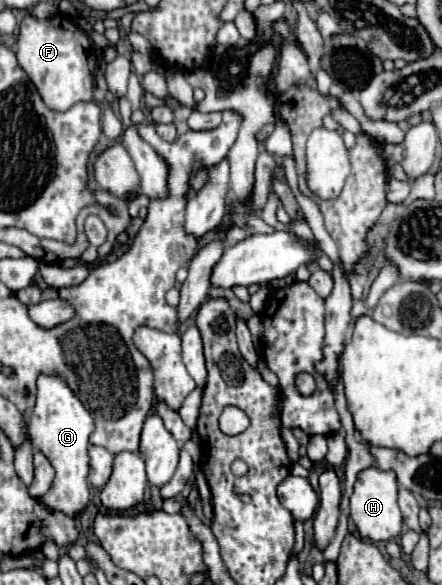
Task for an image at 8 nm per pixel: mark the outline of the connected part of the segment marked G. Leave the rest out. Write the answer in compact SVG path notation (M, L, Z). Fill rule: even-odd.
M39 375L37 379L37 405L29 417L29 435L33 445L51 461L55 479L51 489L41 497L49 507L77 517L89 503L89 435L95 425L89 411L57 375Z

